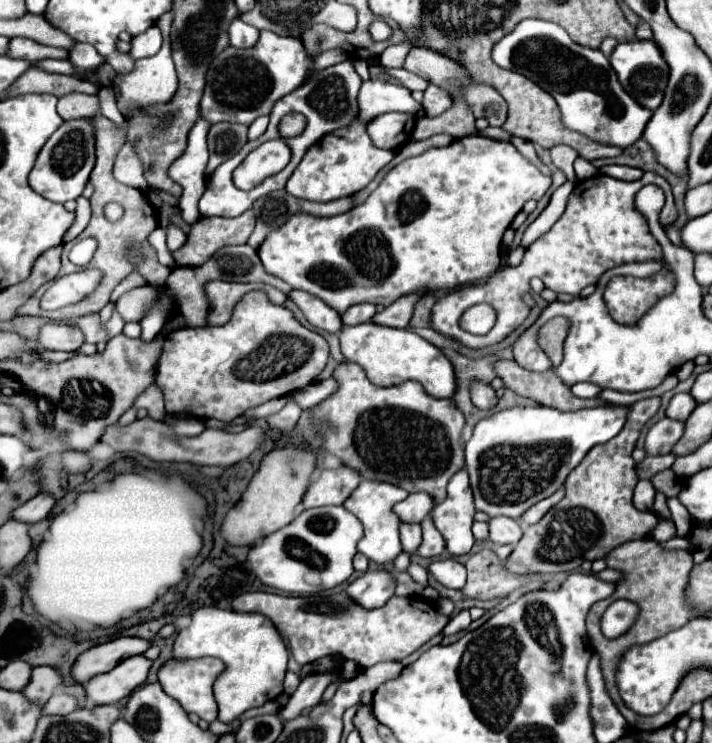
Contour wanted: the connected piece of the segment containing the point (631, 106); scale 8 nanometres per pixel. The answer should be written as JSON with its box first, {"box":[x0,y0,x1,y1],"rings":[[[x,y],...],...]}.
{"box":[492,19,652,149],"rings":[[[526,19],[516,25],[512,33],[502,37],[494,49],[492,59],[502,69],[526,75],[546,93],[550,93],[562,113],[562,123],[588,135],[596,143],[616,145],[620,149],[632,145],[640,139],[652,111],[646,111],[618,83],[614,69],[610,67],[606,55],[600,49],[590,49],[574,43],[568,33],[550,21]]]}

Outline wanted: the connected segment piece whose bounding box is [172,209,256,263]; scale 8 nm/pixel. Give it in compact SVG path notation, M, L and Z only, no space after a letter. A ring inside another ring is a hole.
M252 209L240 217L198 217L192 223L186 243L172 251L176 263L204 263L223 246L244 245L254 231L256 215Z

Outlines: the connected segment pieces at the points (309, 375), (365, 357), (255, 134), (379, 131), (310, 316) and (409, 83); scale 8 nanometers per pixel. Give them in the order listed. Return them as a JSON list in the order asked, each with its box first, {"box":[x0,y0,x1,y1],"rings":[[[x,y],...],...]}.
[{"box":[156,291,328,423],"rings":[[[260,291],[244,295],[232,319],[222,327],[182,327],[168,333],[156,385],[164,393],[166,415],[232,423],[252,407],[306,387],[318,377],[326,361],[328,343],[324,337],[302,327],[290,309],[270,303]]]},{"box":[340,323,456,399],"rings":[[[374,323],[344,327],[340,333],[340,347],[346,361],[358,363],[366,371],[366,377],[378,387],[418,381],[428,395],[438,399],[452,399],[456,393],[456,373],[450,359],[438,347],[408,329],[386,329]]]},{"box":[248,117,268,139],"rings":[[[258,117],[250,127],[248,127],[248,139],[258,139],[268,127],[268,117]]]},{"box":[368,113,416,151],"rings":[[[386,113],[376,117],[368,125],[368,133],[374,139],[374,145],[386,151],[398,151],[400,145],[408,143],[412,137],[416,117],[406,113]]]},{"box":[288,291,342,333],"rings":[[[290,291],[288,297],[298,305],[298,309],[304,313],[310,325],[324,329],[328,333],[340,333],[342,331],[342,321],[340,315],[330,309],[326,303],[322,303],[318,297],[306,293],[306,291]]]},{"box":[386,69,428,91],"rings":[[[386,69],[386,71],[388,71],[394,79],[398,79],[406,89],[410,89],[410,91],[414,91],[414,89],[424,91],[424,89],[428,87],[428,81],[426,81],[426,79],[414,75],[414,73],[406,71],[406,69]]]}]

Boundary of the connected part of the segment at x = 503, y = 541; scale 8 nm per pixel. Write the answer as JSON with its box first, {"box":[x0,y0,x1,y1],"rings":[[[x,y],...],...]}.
{"box":[488,517,522,545],"rings":[[[494,517],[488,521],[490,541],[496,545],[514,545],[522,537],[522,527],[510,517]]]}

